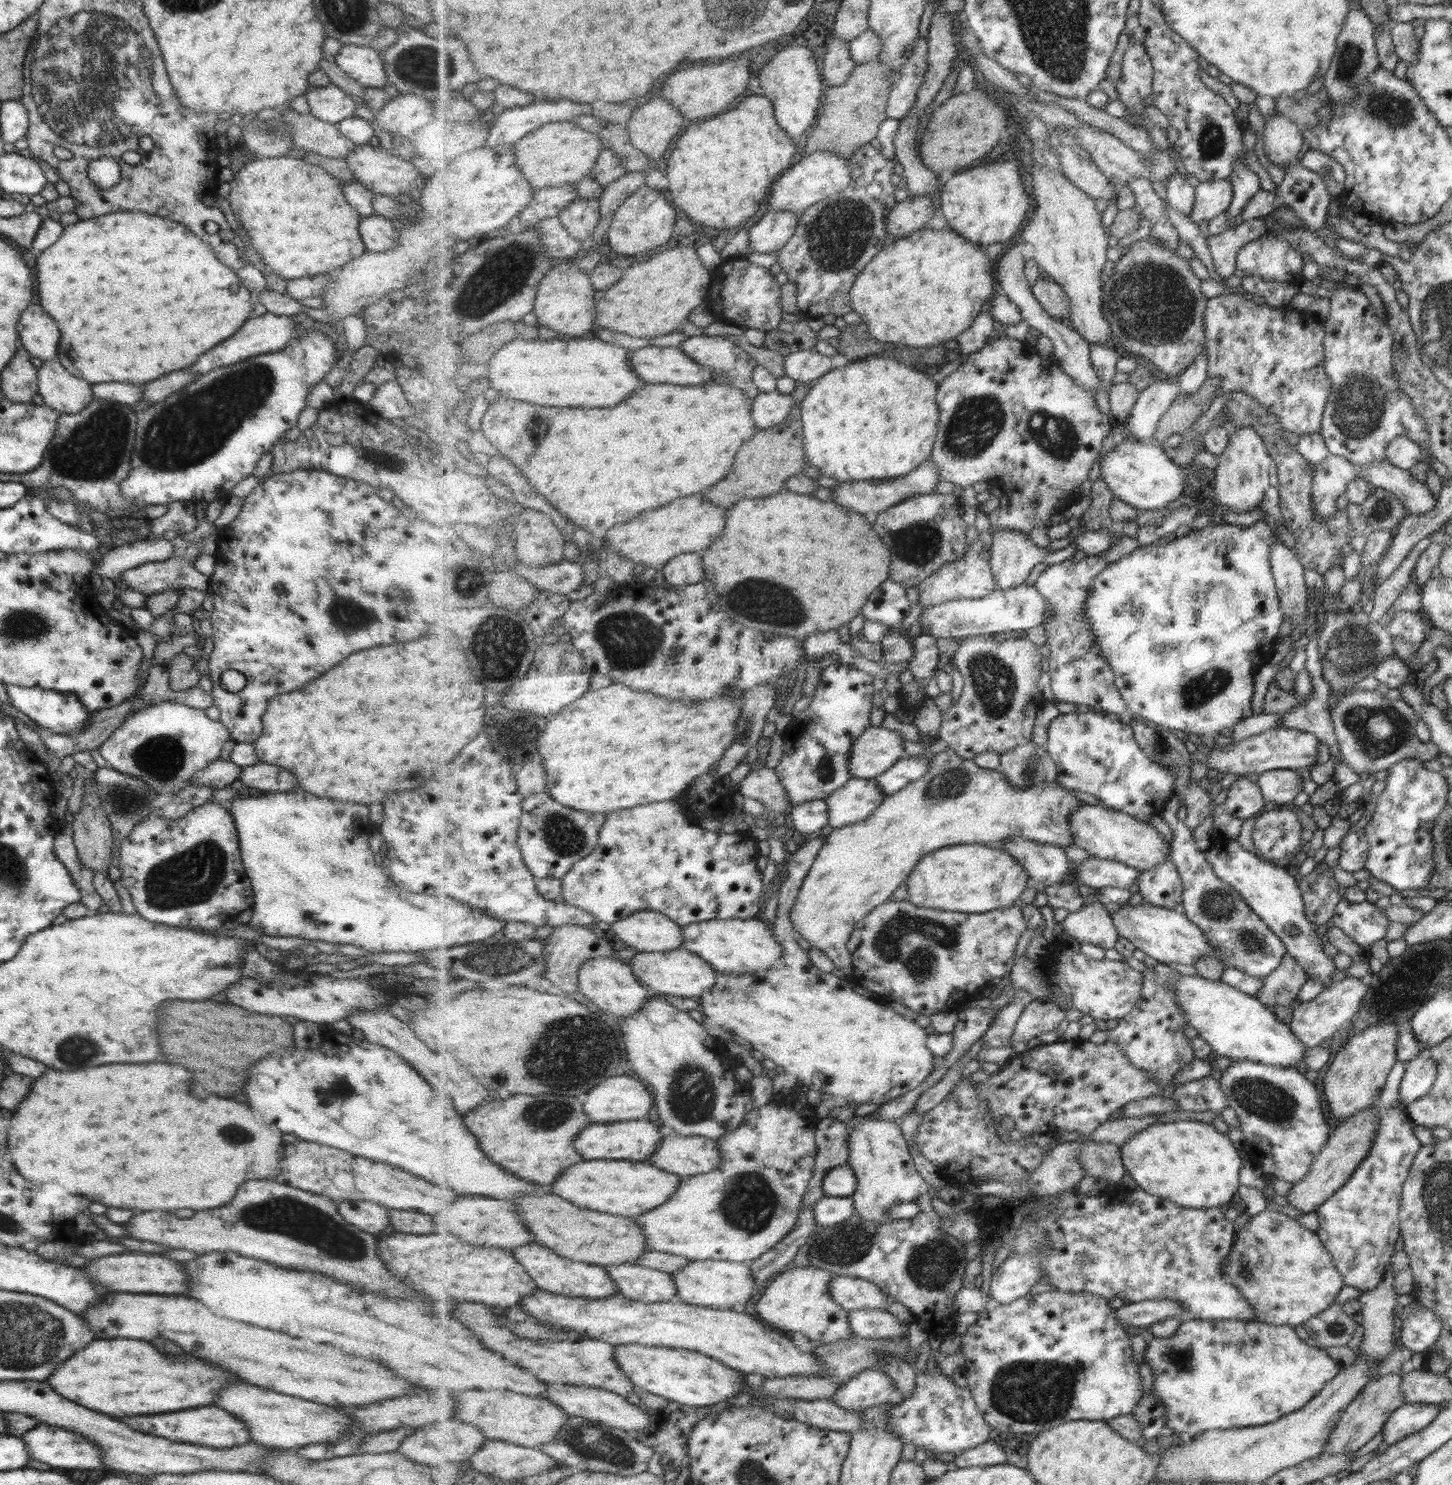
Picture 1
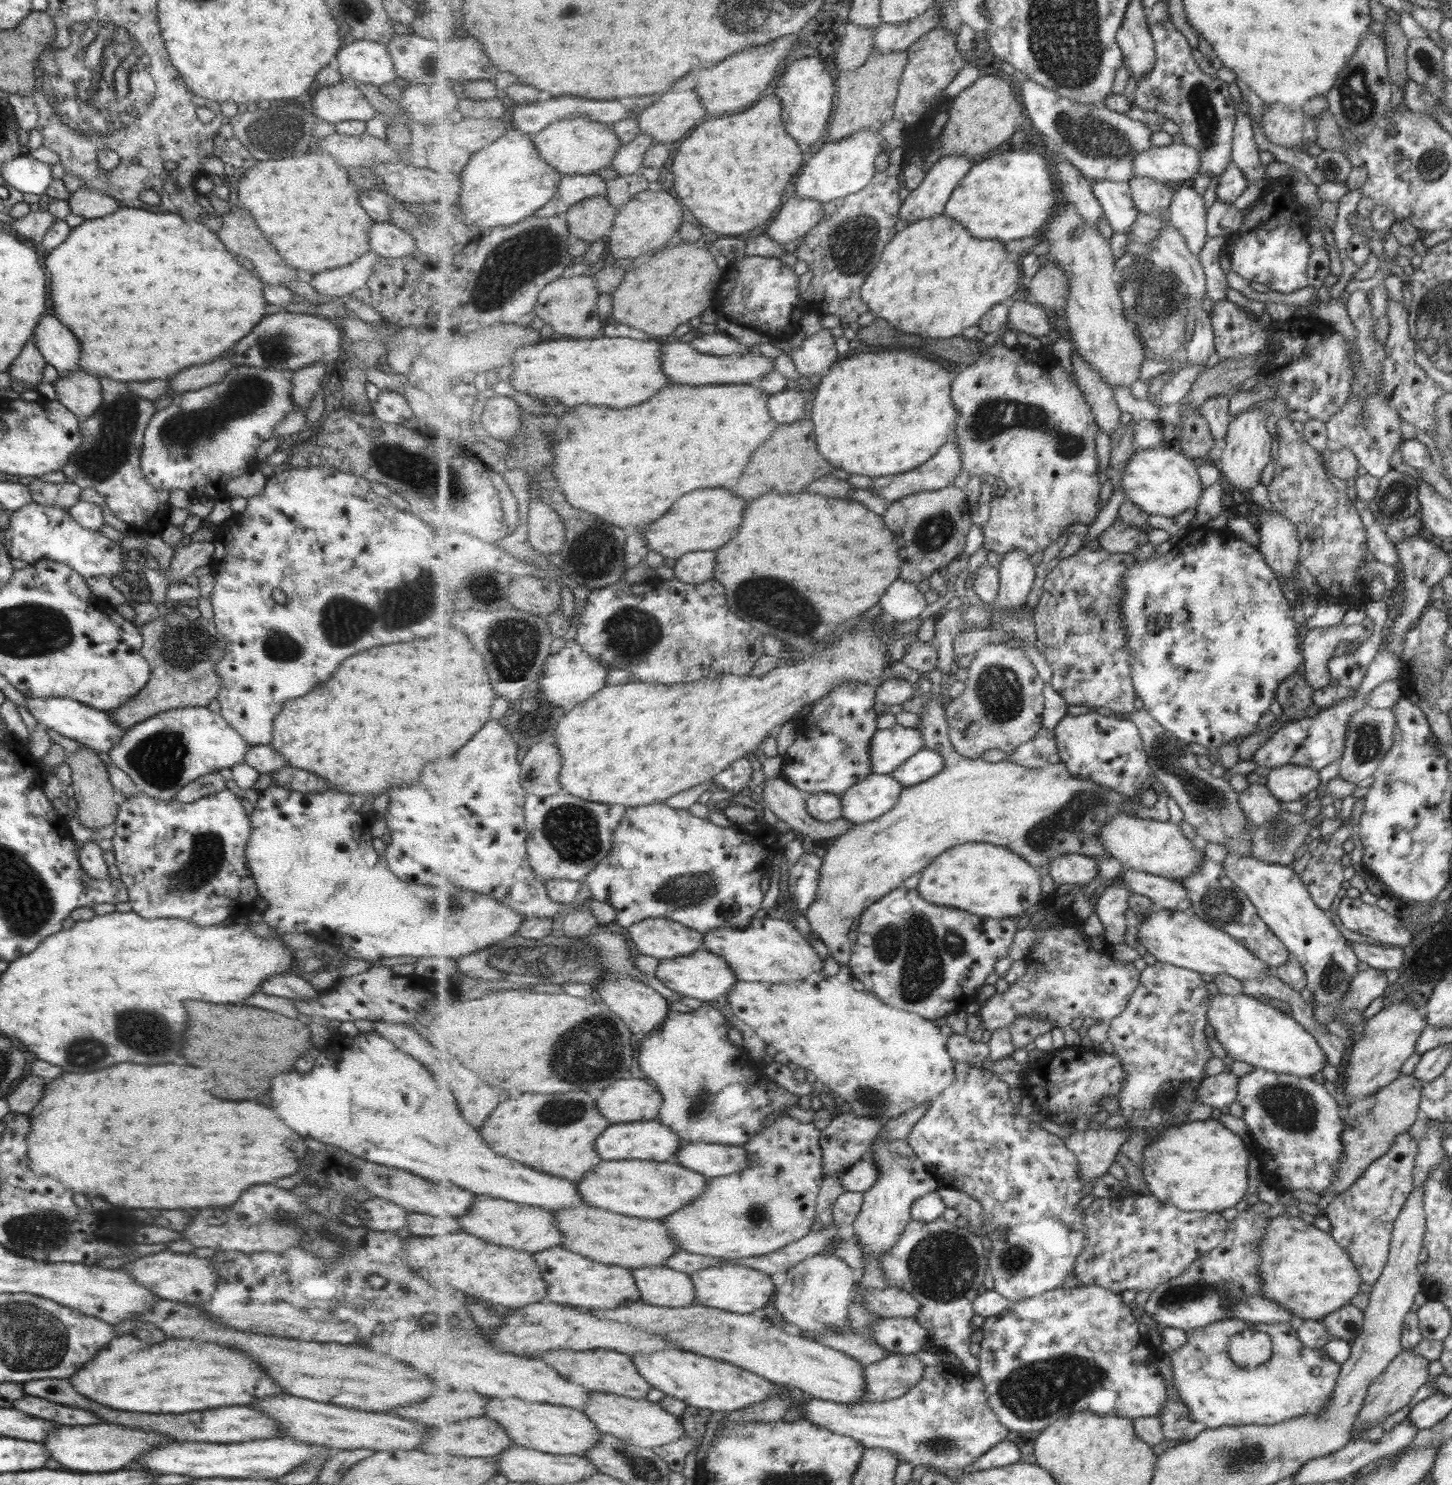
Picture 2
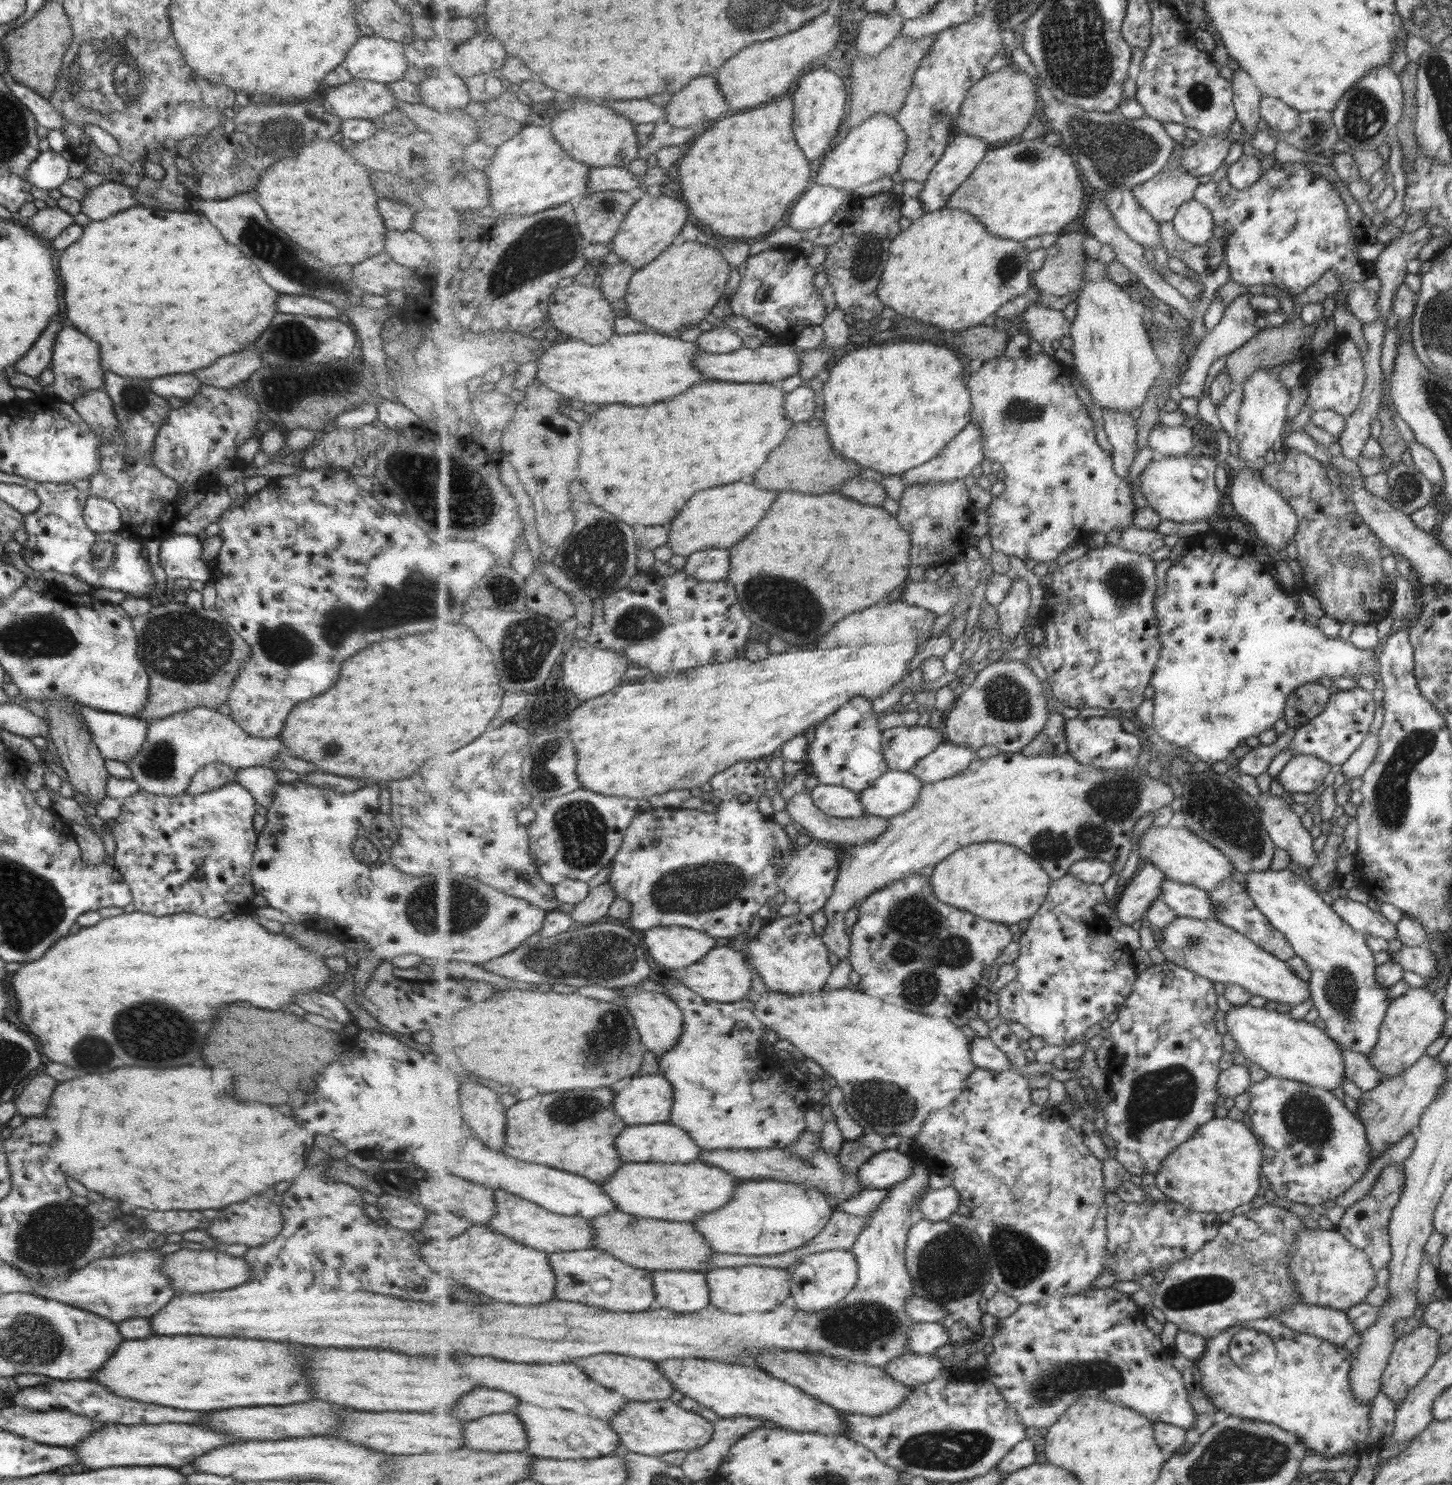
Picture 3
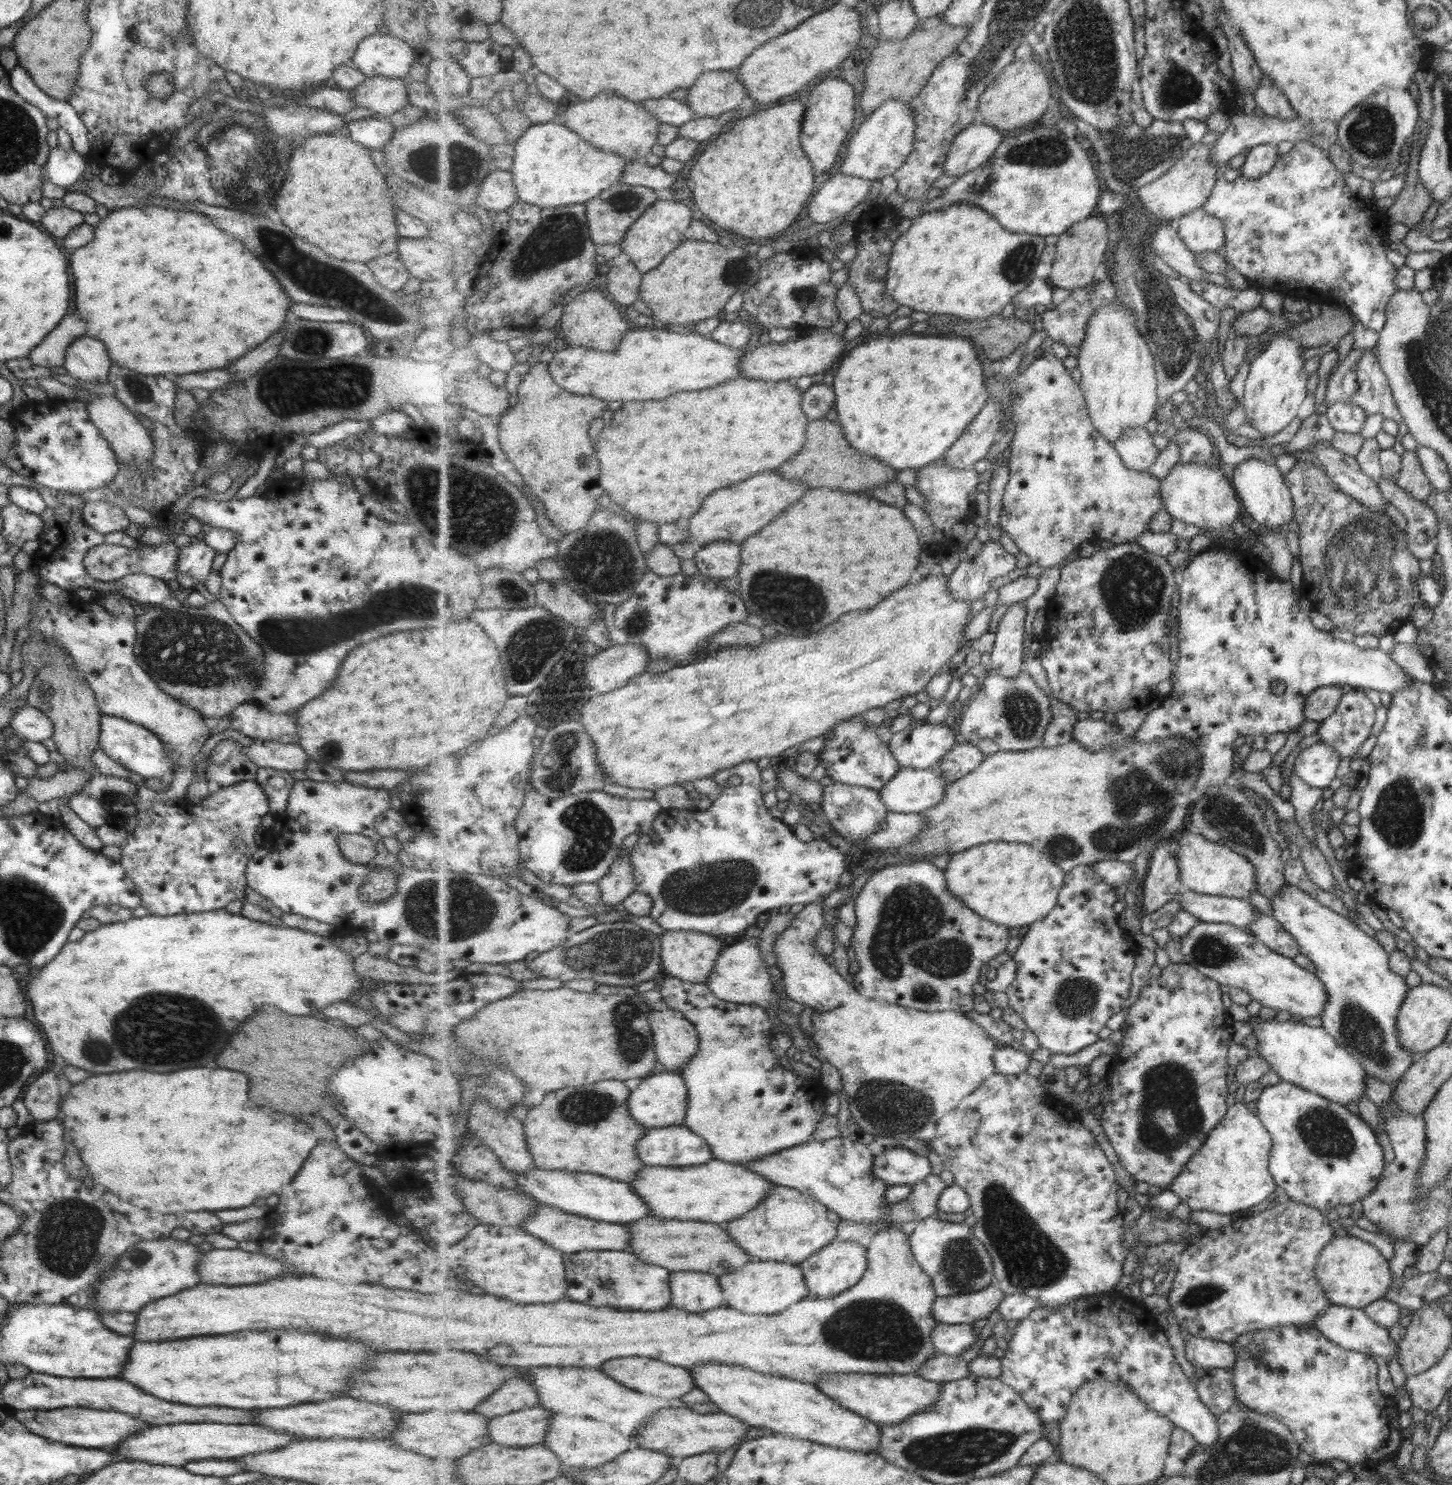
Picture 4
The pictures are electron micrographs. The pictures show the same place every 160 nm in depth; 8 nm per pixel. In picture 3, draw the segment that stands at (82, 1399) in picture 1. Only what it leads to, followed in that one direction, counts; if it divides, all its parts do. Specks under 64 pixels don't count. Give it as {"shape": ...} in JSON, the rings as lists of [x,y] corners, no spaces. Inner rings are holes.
{"shape":[[[151,1336],[145,1340],[123,1340],[115,1354],[93,1374],[93,1382],[105,1386],[109,1392],[137,1402],[151,1402],[157,1406],[171,1406],[179,1410],[223,1410],[235,1406],[285,1406],[309,1398],[307,1382],[301,1370],[301,1346],[277,1344],[243,1338],[201,1338],[201,1336]]]}

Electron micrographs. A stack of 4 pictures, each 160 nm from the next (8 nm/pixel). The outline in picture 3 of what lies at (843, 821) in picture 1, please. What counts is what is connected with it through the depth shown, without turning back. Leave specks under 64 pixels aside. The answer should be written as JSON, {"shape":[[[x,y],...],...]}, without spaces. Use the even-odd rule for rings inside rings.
{"shape":[[[889,770],[859,792],[861,804],[867,815],[890,819],[917,804],[923,785],[922,779],[909,770]]]}

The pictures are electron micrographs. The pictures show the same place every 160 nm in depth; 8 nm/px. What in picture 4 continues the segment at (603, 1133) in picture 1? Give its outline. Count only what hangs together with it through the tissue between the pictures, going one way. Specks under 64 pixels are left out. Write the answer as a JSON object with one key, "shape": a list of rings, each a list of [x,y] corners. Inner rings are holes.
{"shape":[[[684,1124],[649,1129],[638,1140],[637,1150],[639,1158],[651,1166],[699,1166],[715,1158],[705,1138]]]}

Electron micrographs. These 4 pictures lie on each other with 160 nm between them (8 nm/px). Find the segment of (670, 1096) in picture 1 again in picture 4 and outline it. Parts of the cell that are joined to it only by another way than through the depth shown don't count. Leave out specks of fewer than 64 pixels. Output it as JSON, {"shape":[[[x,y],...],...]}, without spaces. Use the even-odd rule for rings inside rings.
{"shape":[[[665,975],[660,992],[663,1002],[685,1014],[700,1035],[700,1049],[679,1072],[689,1089],[689,1112],[684,1125],[705,1138],[715,1158],[746,1163],[813,1140],[811,1136],[819,1120],[825,1116],[823,1102],[830,1092],[819,1077],[804,1078],[779,1064],[779,1057],[772,1049],[776,1032],[765,1008],[717,998],[707,984],[685,982],[672,975]]]}

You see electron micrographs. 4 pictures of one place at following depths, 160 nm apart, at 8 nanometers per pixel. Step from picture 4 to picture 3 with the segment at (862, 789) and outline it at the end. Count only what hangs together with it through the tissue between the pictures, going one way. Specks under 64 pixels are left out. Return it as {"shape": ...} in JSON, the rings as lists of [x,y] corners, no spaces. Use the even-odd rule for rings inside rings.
{"shape":[[[819,783],[810,792],[816,805],[825,814],[837,818],[859,818],[867,815],[859,791],[844,786]]]}

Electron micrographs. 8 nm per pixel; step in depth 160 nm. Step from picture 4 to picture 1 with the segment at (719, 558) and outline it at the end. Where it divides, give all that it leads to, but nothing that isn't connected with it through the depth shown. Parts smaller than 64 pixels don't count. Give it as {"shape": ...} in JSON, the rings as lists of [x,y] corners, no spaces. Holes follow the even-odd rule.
{"shape":[[[683,553],[672,558],[661,568],[666,582],[675,586],[697,584],[705,580],[701,553]]]}

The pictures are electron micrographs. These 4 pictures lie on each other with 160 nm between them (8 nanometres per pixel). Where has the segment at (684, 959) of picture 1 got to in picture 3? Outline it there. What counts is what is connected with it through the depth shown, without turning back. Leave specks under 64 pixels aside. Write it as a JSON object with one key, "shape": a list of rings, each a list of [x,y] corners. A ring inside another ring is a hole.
{"shape":[[[733,946],[716,947],[710,950],[708,955],[705,955],[697,964],[693,966],[687,966],[683,970],[677,970],[671,973],[673,976],[679,979],[679,984],[684,988],[689,988],[700,994],[703,998],[709,999],[715,1002],[732,1003],[747,998],[748,992],[751,992],[753,988],[754,972],[749,964],[746,962],[744,954]]]}

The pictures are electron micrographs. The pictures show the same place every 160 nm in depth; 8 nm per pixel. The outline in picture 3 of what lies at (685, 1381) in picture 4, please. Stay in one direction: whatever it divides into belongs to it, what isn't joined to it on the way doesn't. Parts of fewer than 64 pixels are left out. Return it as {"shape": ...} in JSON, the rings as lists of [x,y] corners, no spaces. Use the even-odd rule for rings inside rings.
{"shape":[[[603,1353],[592,1357],[580,1358],[575,1362],[585,1370],[593,1381],[601,1383],[609,1390],[628,1396],[633,1401],[665,1400],[677,1391],[677,1387],[663,1375],[663,1371],[655,1361],[630,1357],[624,1354]]]}

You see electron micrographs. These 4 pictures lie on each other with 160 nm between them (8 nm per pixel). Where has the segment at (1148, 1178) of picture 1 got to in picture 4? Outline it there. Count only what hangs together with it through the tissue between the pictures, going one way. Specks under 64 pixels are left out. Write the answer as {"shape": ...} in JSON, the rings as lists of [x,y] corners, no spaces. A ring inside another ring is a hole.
{"shape":[[[1239,1101],[1229,1106],[1229,1114],[1209,1133],[1208,1140],[1191,1157],[1168,1188],[1191,1210],[1230,1215],[1241,1209],[1255,1209],[1255,1204],[1266,1200],[1273,1192],[1275,1182],[1268,1171],[1272,1135],[1265,1130],[1257,1115],[1247,1110],[1246,1103]]]}

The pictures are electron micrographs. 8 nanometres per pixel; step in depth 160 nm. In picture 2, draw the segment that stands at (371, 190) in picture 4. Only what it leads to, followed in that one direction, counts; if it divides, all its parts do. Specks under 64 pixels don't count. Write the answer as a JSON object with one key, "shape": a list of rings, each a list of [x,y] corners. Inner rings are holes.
{"shape":[[[318,148],[299,157],[256,161],[235,182],[235,186],[239,205],[249,212],[253,224],[281,256],[285,266],[293,270],[305,270],[311,274],[325,272],[345,266],[370,250],[365,230],[368,231],[373,220],[359,208],[356,188],[347,179],[344,167]]]}

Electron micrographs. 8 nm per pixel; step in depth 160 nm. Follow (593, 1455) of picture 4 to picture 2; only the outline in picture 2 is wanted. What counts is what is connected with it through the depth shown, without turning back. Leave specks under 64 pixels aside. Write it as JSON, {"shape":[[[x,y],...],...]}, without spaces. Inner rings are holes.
{"shape":[[[490,1397],[485,1415],[502,1424],[515,1445],[547,1454],[584,1456],[587,1450],[591,1452],[597,1448],[600,1438],[604,1437],[587,1414],[570,1406],[531,1402],[517,1397]]]}

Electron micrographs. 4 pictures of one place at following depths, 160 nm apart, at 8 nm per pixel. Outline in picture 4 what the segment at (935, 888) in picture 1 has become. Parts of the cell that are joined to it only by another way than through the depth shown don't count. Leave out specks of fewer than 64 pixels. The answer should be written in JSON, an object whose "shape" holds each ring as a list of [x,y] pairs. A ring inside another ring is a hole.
{"shape":[[[989,842],[955,853],[946,868],[951,893],[976,914],[1019,928],[1043,920],[1059,904],[1067,873],[1047,853],[1017,842]]]}

